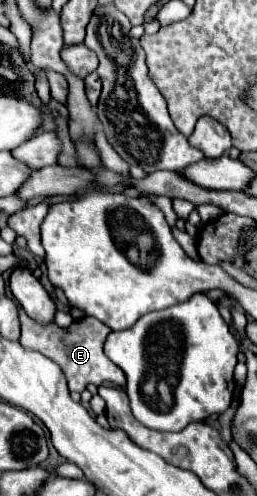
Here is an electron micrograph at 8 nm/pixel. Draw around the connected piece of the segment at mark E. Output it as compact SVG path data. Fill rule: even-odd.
M18 307L18 317L20 317L20 343L28 349L34 349L38 353L42 353L44 357L52 359L54 363L60 365L60 369L64 371L66 379L68 379L68 389L70 391L78 391L82 393L86 389L88 383L94 385L102 385L104 381L114 383L114 385L124 385L126 377L120 371L120 367L116 367L102 351L104 339L110 333L110 327L106 327L104 323L100 323L96 317L84 317L80 321L74 321L68 329L66 329L66 337L60 341L60 327L58 325L38 325L32 323L32 319L28 319L28 315Z

